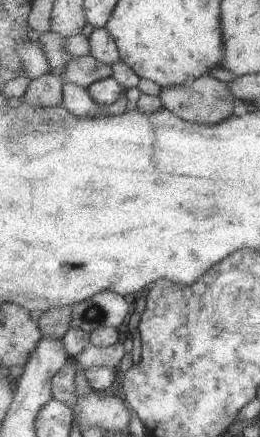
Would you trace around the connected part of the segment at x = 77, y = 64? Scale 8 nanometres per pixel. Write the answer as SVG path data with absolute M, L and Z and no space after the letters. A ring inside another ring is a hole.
M90 54L84 57L72 57L64 68L63 80L88 88L94 82L112 77L113 74L112 65L104 64Z

